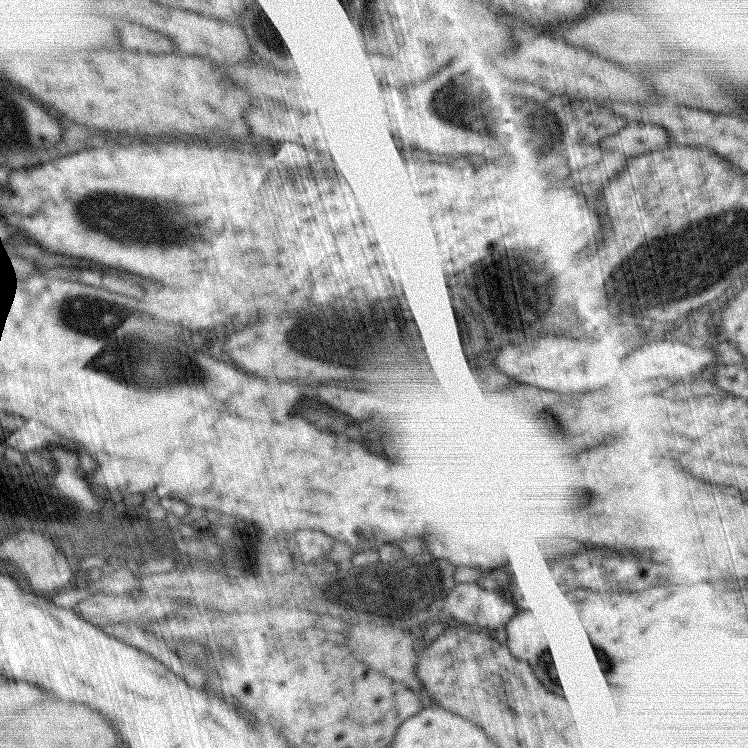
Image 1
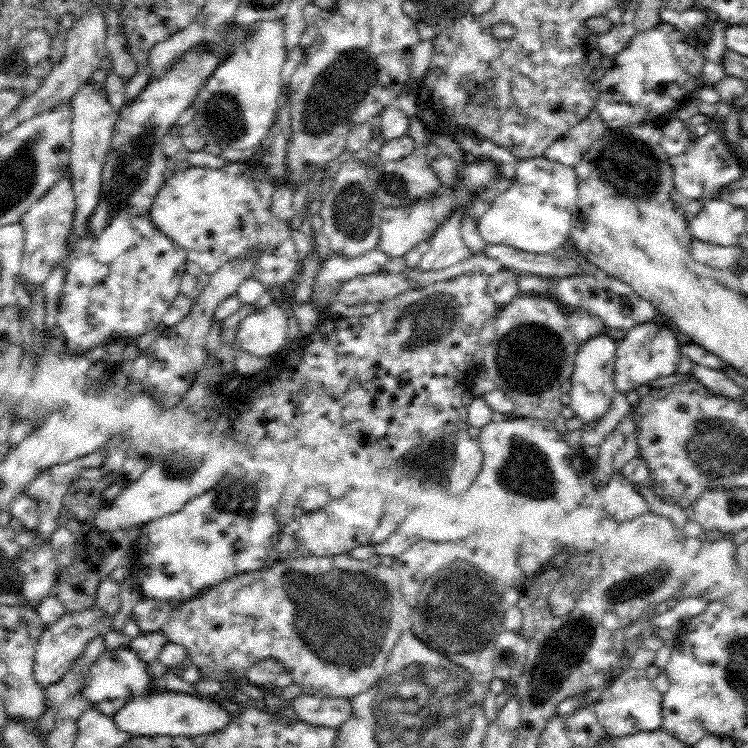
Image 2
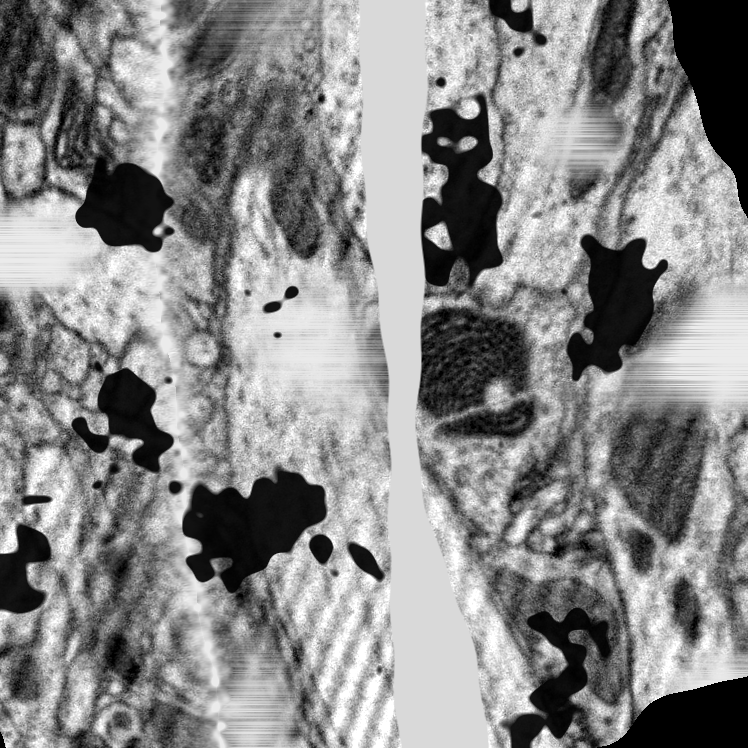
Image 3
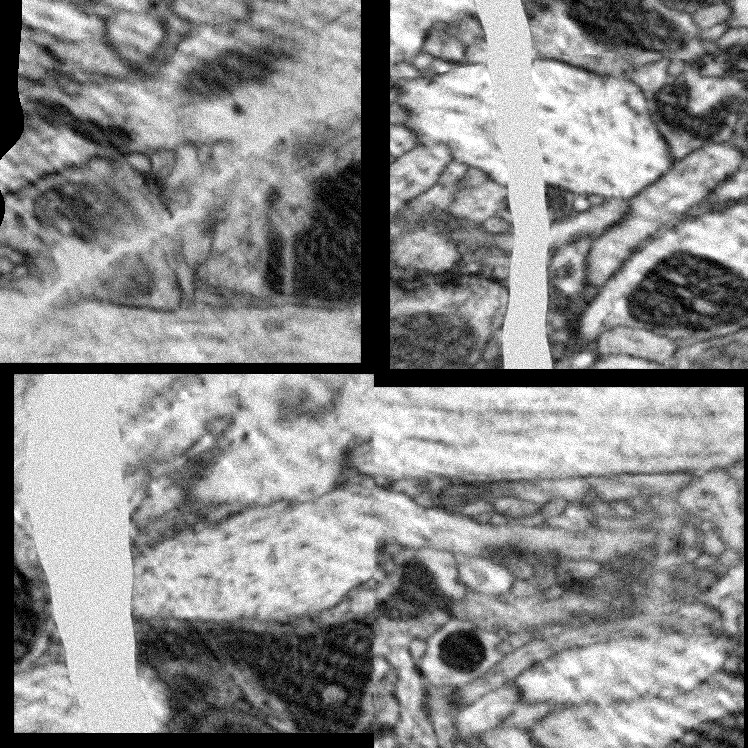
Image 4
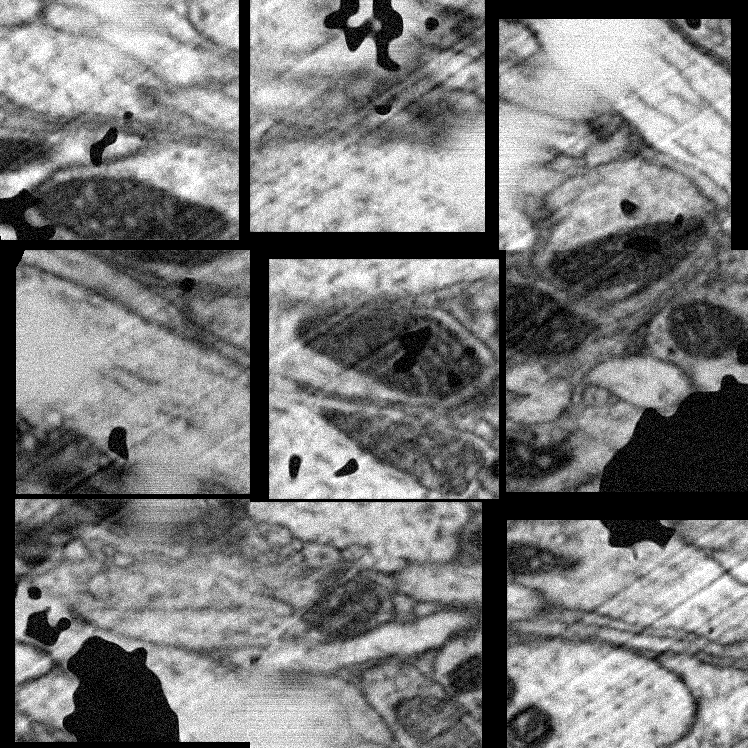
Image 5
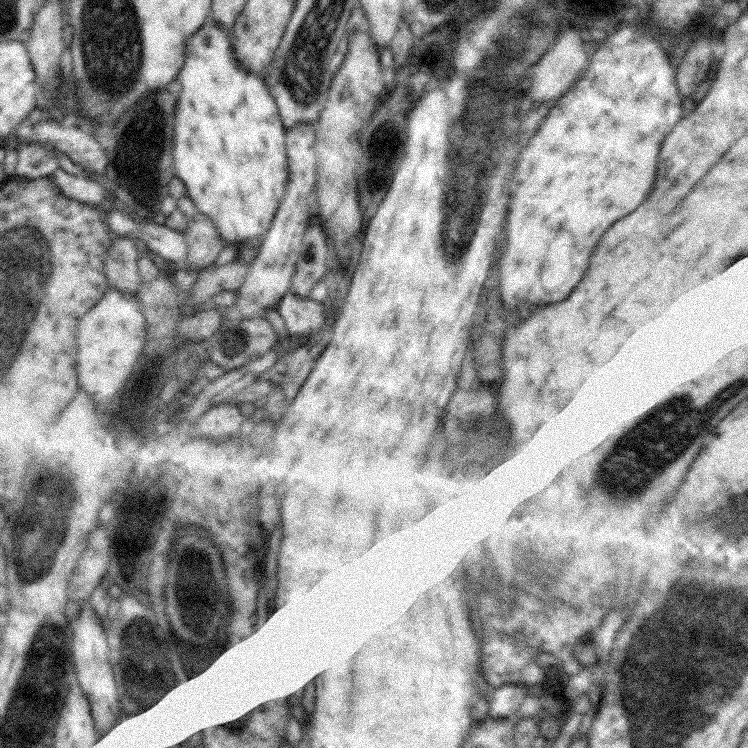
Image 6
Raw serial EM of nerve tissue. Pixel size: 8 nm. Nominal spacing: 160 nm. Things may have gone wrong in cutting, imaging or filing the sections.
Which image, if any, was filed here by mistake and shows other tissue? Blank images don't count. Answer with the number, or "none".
2

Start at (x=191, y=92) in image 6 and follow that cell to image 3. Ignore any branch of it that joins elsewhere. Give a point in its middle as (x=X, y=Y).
(x=95, y=277)

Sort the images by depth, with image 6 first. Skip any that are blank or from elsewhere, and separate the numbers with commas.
6, 3, 4, 5, 1

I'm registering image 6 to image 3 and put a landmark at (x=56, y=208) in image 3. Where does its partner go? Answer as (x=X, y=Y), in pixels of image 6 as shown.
(x=249, y=124)

